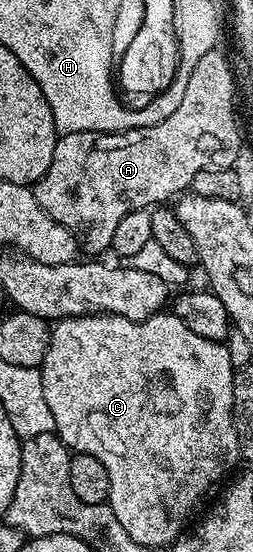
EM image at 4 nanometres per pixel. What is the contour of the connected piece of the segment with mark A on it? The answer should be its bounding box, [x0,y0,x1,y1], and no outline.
[34,88,237,253]

